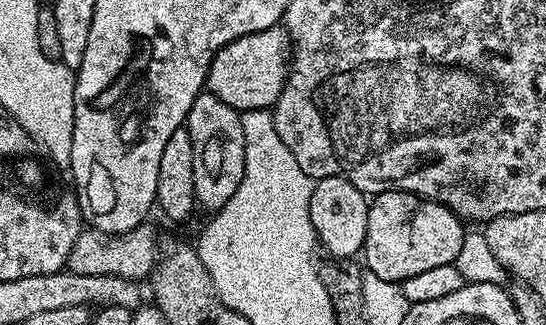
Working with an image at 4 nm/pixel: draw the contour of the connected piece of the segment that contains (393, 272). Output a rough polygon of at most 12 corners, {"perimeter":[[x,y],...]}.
{"perimeter":[[383,191],[362,263],[400,285],[455,263],[465,232],[443,202]]}

